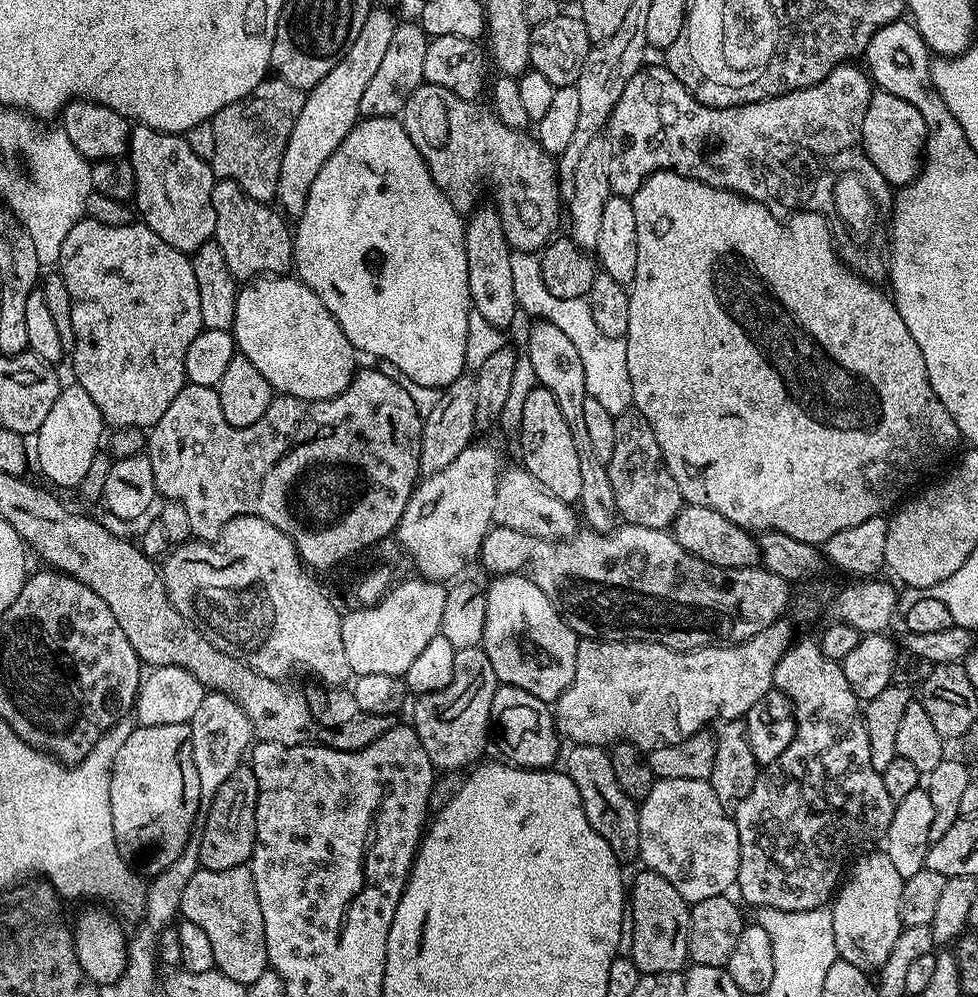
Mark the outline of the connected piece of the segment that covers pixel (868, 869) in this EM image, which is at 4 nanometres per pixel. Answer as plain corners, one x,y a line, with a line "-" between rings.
882,850
869,851
851,865
830,904
834,918
834,946
839,959
872,974
883,966
886,958
890,958
890,950
894,950
902,927
900,907
904,881

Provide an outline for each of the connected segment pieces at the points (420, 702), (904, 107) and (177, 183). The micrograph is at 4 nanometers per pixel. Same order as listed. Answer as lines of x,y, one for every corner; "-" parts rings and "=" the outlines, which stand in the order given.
483,647
458,648
454,654
454,678
450,678
450,686
415,697
410,724
415,728
433,769
440,771
441,768
444,772
456,772
459,768
468,770
481,759
479,756
488,740
490,744
492,703
497,687
494,666
490,666
490,658
=
876,90
870,98
870,106
866,106
866,118
862,118
862,142
864,153
868,155
870,162
878,170
878,174
886,178
888,185
903,186
911,184
920,174
924,163
924,151
928,143
928,127
922,114
918,114
918,110
910,106
910,102
898,98
893,92
=
136,124
128,137
127,155
134,166
136,179
134,208
146,227
154,230
163,242
187,254
196,252
198,246
215,237
212,187
218,180
212,174
209,161
194,154
183,135

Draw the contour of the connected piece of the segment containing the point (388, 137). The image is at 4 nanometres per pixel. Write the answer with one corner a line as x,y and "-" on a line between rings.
369,116
361,119
350,130
350,134
346,134
346,138
342,138
342,146
338,146
338,150
334,150
334,154
330,154
330,158
326,162
326,166
322,166
322,170
318,170
318,178
314,178
314,186
310,186
310,194
306,198
306,206
302,210
302,214
298,217
294,224
294,235
290,241
290,256
294,261
294,272
299,279
303,280
306,286
310,286
310,290
314,294
318,294
318,298
322,298
322,306
326,306
326,310
330,310
330,314
338,322
338,326
342,326
342,334
352,343
352,347
357,353
368,356
377,356
377,361
393,363
397,367
399,375
403,377
409,385
418,385
424,387
432,387
443,390
452,385
458,377
465,375
466,365
466,322
470,318
470,314
474,311
472,307
472,299
470,298
470,290
468,289
468,279
466,278
466,246
464,245
464,225
461,213
454,210
454,206
446,198
446,194
434,182
434,178
430,174
430,170
426,166
426,162
422,158
422,154
418,154
418,146
414,146
414,142
410,142
410,134
406,134
403,123
396,116

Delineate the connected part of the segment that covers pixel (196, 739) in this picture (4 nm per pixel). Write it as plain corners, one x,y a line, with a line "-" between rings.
208,692
202,698
202,704
195,711
191,721
192,726
192,753
194,767
198,769
198,794
200,795
200,811
207,814
214,802
214,794
222,787
222,782
234,774
236,768
241,767
240,760
249,755
254,744
252,723
250,718
226,694

